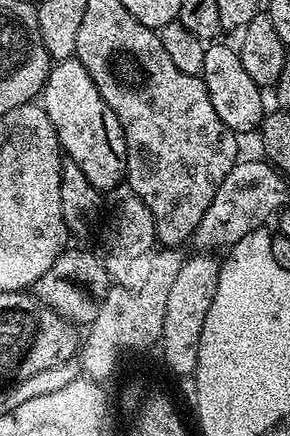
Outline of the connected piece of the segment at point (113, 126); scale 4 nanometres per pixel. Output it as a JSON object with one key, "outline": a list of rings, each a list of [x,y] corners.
{"outline":[[[69,59],[53,64],[44,84],[42,104],[46,115],[50,115],[50,123],[56,128],[61,150],[67,160],[76,163],[96,189],[107,191],[125,180],[128,172],[128,144],[124,132],[114,111],[110,111],[98,87],[94,87],[90,71],[86,71],[80,61]]]}

